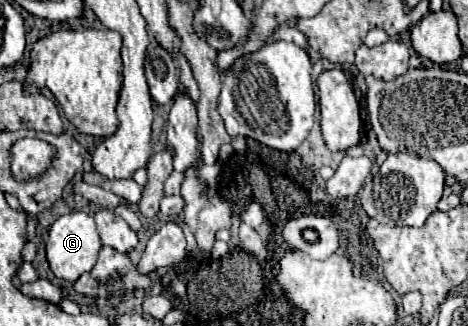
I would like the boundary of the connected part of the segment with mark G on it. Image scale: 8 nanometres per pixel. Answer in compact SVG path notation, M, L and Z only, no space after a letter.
M86 212L64 214L50 226L50 234L46 242L46 256L48 256L54 276L60 280L74 282L80 278L80 274L90 272L92 266L96 264L96 256L100 248L102 248L102 242L100 242L94 218Z

